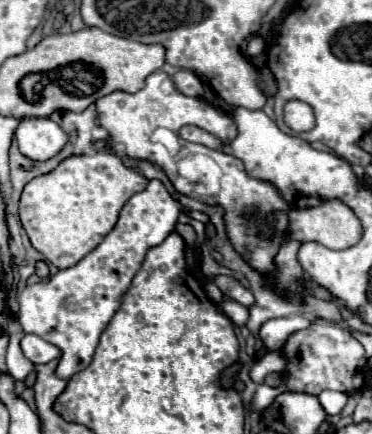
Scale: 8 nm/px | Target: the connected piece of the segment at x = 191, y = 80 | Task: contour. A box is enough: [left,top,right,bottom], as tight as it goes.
[173,69,203,97]

